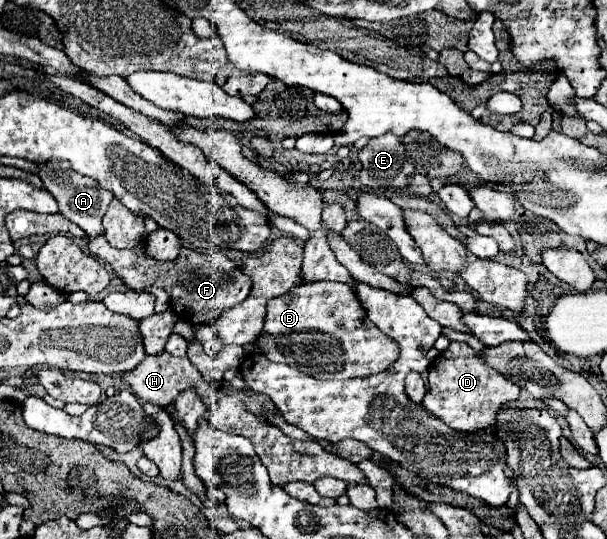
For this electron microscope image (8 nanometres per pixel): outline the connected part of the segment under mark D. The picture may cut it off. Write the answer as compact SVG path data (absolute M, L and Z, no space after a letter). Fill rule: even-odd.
M451 342L429 368L429 390L423 398L423 406L439 420L461 432L475 432L495 424L495 416L507 402L519 398L521 388L507 376L487 366L479 352L465 342Z

